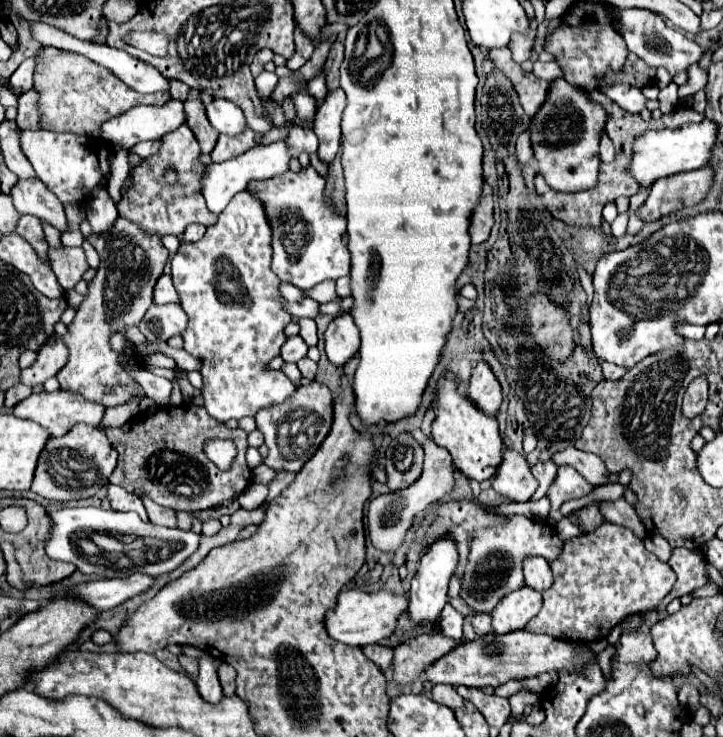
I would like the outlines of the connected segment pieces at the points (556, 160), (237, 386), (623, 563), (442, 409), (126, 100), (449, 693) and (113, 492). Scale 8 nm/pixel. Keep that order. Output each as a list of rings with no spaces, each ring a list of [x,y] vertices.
[[[564,79],[552,83],[546,103],[530,123],[534,157],[538,161],[540,173],[552,189],[576,193],[592,189],[596,185],[600,165],[598,141],[606,119],[606,111],[600,105],[594,105],[582,89],[566,83]]]
[[[240,191],[220,213],[218,223],[208,227],[204,237],[194,243],[180,243],[172,257],[172,281],[182,309],[188,315],[188,329],[182,333],[184,349],[200,357],[204,377],[204,407],[206,411],[226,423],[228,419],[242,419],[256,415],[260,409],[274,403],[282,403],[294,393],[296,385],[282,371],[268,371],[268,363],[280,355],[280,347],[286,341],[284,327],[292,317],[282,309],[282,295],[278,291],[280,279],[270,269],[270,225],[266,221],[262,203],[248,191]]]
[[[608,521],[588,535],[566,541],[564,553],[550,563],[550,567],[554,573],[554,585],[542,593],[544,607],[526,629],[530,633],[546,633],[584,643],[606,639],[610,629],[626,617],[658,607],[676,581],[668,563],[662,563],[654,553],[646,551],[640,537],[628,527]]]
[[[440,379],[436,395],[436,419],[432,423],[432,439],[452,455],[452,463],[468,479],[486,481],[496,477],[502,463],[502,437],[498,433],[496,417],[482,413],[470,399],[458,393],[458,383]]]
[[[46,47],[36,55],[38,69],[34,75],[34,87],[40,91],[40,111],[42,125],[52,131],[70,131],[78,135],[100,135],[100,125],[136,105],[164,105],[170,101],[170,95],[140,95],[122,83],[108,69],[92,63],[90,59]]]
[[[434,685],[432,687],[432,699],[440,705],[450,707],[450,709],[464,707],[464,699],[460,699],[460,695],[456,693],[456,687],[452,687],[452,685]]]
[[[108,485],[108,501],[110,501],[114,511],[134,511],[134,513],[140,515],[142,521],[148,521],[148,515],[146,515],[146,509],[144,509],[140,497],[130,495],[122,487]]]

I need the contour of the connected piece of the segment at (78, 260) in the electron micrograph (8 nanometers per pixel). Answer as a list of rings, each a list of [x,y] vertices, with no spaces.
[[[50,247],[50,267],[58,277],[60,287],[68,293],[88,271],[88,263],[82,247]]]

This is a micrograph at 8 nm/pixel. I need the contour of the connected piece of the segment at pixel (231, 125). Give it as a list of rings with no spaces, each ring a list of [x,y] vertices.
[[[214,99],[210,105],[206,105],[206,115],[218,133],[238,135],[244,131],[244,115],[240,107],[228,103],[228,99]]]

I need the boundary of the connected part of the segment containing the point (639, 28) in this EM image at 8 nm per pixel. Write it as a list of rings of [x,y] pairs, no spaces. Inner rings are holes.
[[[620,9],[618,13],[614,13],[614,27],[624,37],[628,51],[636,53],[650,67],[666,67],[670,75],[674,75],[676,71],[684,71],[692,63],[698,63],[706,53],[698,43],[688,39],[682,31],[666,27],[660,15],[646,9]]]

